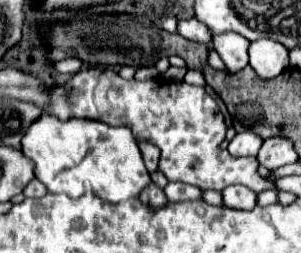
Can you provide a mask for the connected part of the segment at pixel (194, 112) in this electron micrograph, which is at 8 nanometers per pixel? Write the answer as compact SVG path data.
M87 69L77 73L77 81L55 85L55 89L51 91L51 105L45 111L53 113L59 119L83 117L83 119L97 119L107 125L127 125L135 133L137 141L149 141L161 149L159 169L165 173L169 181L181 181L195 185L199 189L213 189L213 191L223 191L227 185L233 183L245 185L255 193L275 189L275 181L259 175L257 157L231 157L229 153L221 151L227 125L215 99L203 87L195 87L185 81L169 81L163 77L151 81L137 81L137 79L125 81L113 69Z

